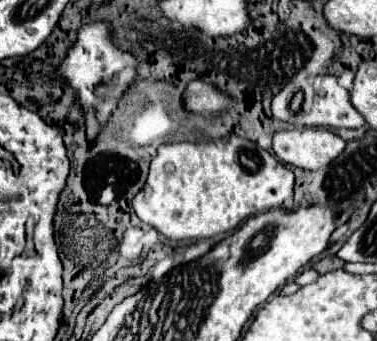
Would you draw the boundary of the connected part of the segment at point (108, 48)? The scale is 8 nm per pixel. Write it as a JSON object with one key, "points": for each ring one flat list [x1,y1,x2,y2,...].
{"points":[[91,23,83,25,77,33,75,47,69,51,65,61,59,65,55,77,63,77,67,85,71,85,79,93,79,101,85,109,85,123,87,123,87,139,93,141,101,125,109,119,109,113,117,107,119,97,123,91,135,81,137,77,137,59,131,53,117,49,109,41,109,25,105,23]]}

